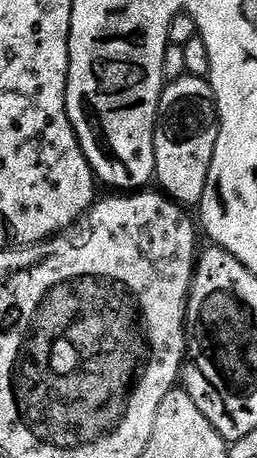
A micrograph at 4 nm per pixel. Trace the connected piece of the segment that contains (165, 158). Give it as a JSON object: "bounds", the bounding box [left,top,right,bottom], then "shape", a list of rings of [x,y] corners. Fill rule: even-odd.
{"bounds":[154,73,220,205],"shape":[[[185,73],[180,79],[171,80],[165,86],[164,92],[160,95],[160,104],[156,106],[156,132],[154,133],[154,165],[156,166],[156,173],[154,176],[155,182],[160,182],[159,190],[167,195],[169,199],[181,204],[199,205],[202,197],[206,193],[206,181],[210,173],[210,165],[214,161],[214,145],[218,141],[218,133],[220,132],[220,116],[216,114],[216,94],[212,88],[211,82],[208,79],[199,79],[193,75]]]}

